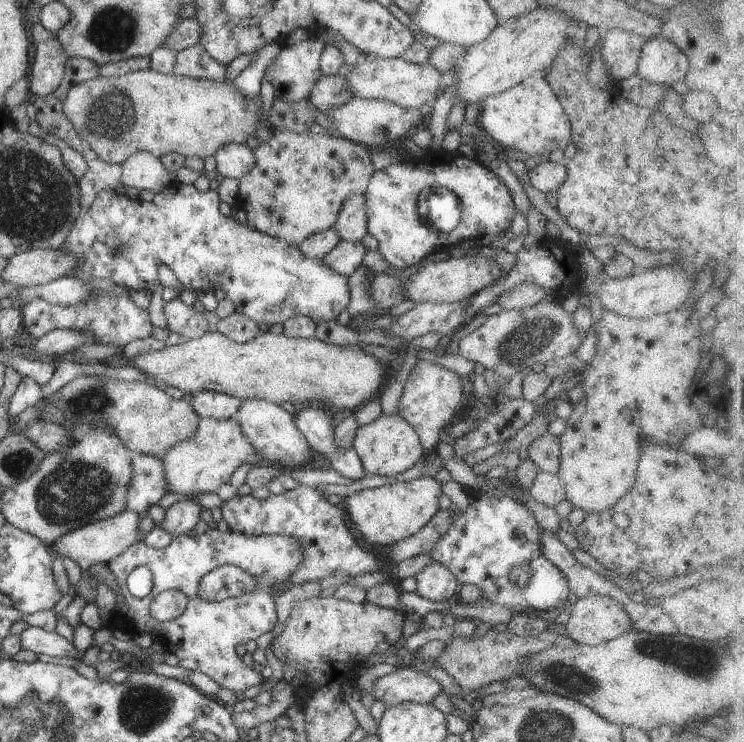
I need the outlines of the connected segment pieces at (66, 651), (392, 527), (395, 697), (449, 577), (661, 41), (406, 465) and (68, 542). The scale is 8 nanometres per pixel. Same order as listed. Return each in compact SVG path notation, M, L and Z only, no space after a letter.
M40 627L26 628L20 634L22 649L32 650L37 654L49 654L50 656L71 657L81 663L84 654L78 654L74 644L56 631L46 631Z
M422 476L408 481L360 490L352 496L343 497L342 508L348 512L348 518L352 520L351 528L358 539L362 537L362 540L368 544L390 546L414 536L434 518L436 512L439 511L441 488L442 485L434 476Z
M414 666L397 669L374 682L369 690L386 707L402 703L430 704L443 693L440 683Z
M438 561L422 568L416 576L415 591L430 602L454 601L459 591L459 581Z
M662 34L646 39L637 64L637 75L646 82L670 87L684 78L690 64L687 56Z
M381 414L374 422L359 425L353 440L353 449L367 474L392 477L412 468L423 460L424 447L416 431L400 415Z
M126 509L124 512L112 516L112 518L97 520L75 528L60 536L58 540L54 540L54 543L50 544L49 547L55 555L72 558L79 564L81 570L89 570L92 564L98 562L107 563L116 558L116 556L120 556L132 544L142 541L142 536L140 536L140 530L138 529L140 528L138 524L140 524L142 516L137 512Z

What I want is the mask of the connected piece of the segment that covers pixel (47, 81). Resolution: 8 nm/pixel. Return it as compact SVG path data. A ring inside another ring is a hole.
M48 38L46 41L36 42L35 45L34 62L27 76L32 98L48 96L58 88L69 59L58 38Z

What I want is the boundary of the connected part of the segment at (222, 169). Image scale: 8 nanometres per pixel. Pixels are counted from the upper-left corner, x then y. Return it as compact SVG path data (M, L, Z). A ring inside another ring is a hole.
M240 143L223 144L214 154L214 158L219 174L236 180L244 178L256 162L252 149Z

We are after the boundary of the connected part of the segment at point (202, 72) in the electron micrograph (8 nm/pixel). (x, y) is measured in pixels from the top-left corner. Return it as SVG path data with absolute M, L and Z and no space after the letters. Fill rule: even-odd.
M201 43L176 53L174 74L204 80L225 79L226 65L218 62Z

